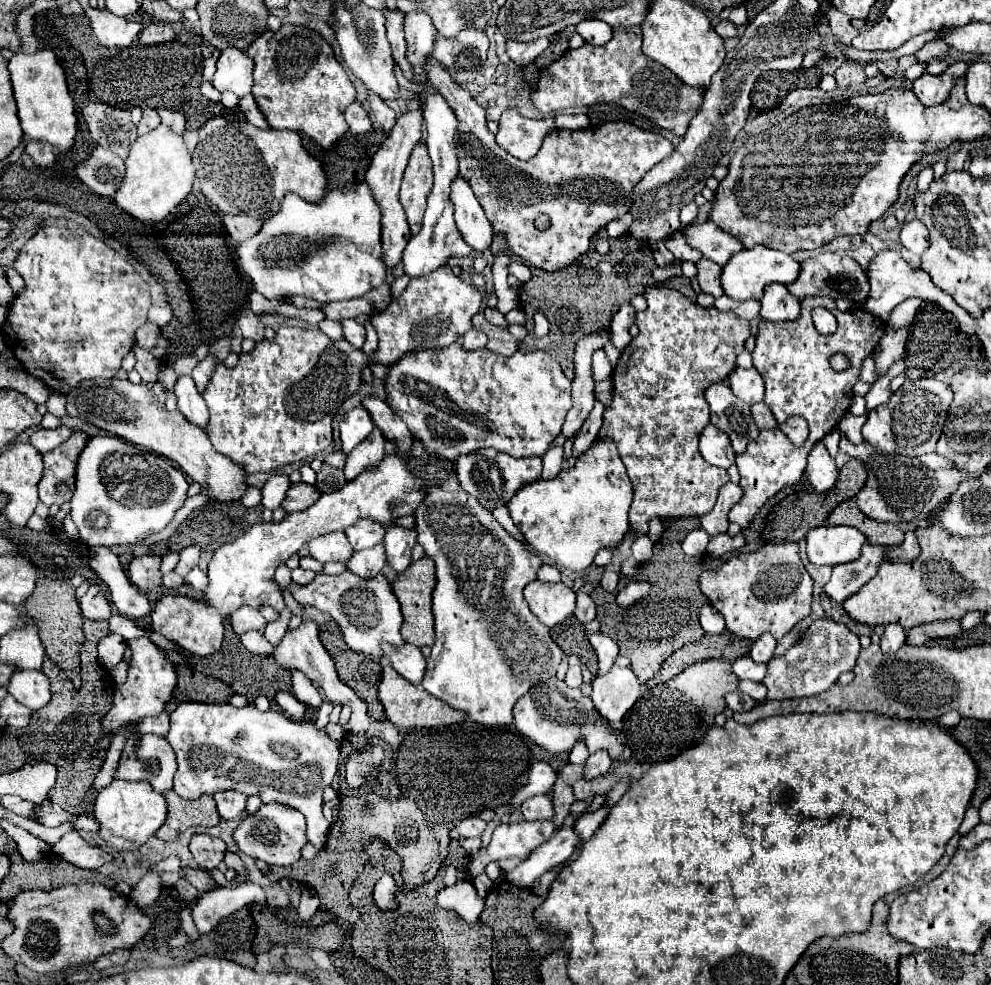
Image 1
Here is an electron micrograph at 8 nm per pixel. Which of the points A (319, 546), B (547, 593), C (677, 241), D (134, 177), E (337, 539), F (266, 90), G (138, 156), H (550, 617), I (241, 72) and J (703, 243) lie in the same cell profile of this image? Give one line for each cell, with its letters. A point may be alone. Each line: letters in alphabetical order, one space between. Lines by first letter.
A E
B H
C
D G
F
I
J

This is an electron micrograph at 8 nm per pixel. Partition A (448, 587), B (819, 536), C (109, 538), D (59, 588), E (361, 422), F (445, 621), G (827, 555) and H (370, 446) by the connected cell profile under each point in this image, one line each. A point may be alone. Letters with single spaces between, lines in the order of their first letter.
A F
B G
C
D
E
H

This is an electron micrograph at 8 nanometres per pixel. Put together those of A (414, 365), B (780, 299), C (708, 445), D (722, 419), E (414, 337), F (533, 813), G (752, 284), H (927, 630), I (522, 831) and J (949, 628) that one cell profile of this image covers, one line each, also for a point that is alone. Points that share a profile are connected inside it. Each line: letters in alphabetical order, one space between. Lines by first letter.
A
B
C
D
E
F
G
H J
I

